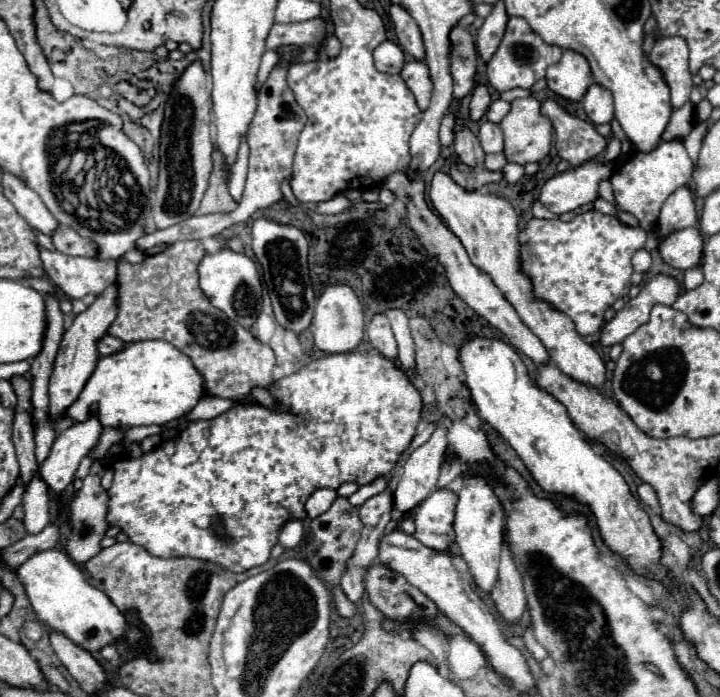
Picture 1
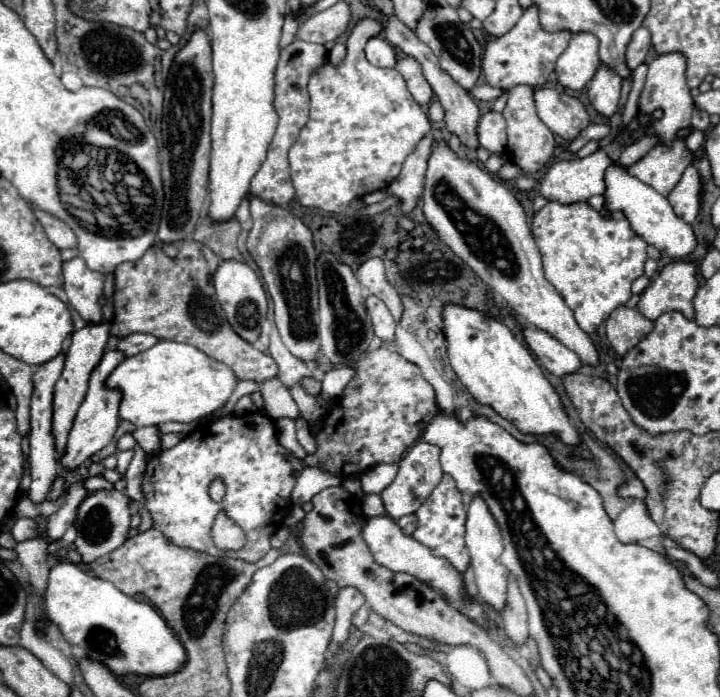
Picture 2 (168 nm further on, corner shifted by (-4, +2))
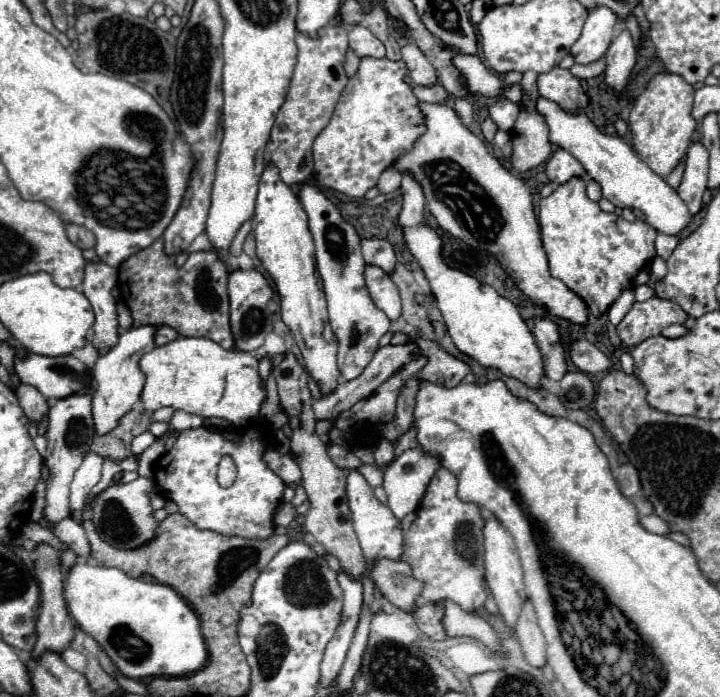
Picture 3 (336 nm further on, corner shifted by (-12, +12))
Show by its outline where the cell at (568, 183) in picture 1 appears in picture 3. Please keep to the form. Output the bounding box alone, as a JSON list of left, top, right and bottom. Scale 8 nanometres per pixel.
[546,148,586,186]

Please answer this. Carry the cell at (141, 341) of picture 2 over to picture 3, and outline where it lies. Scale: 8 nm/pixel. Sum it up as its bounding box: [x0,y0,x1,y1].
[154,326,178,346]

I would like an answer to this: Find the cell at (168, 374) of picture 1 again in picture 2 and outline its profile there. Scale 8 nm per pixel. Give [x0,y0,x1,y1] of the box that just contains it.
[106,340,238,426]

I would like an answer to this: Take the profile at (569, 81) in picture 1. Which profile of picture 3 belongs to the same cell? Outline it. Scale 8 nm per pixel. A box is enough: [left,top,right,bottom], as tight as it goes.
[570,6,618,64]

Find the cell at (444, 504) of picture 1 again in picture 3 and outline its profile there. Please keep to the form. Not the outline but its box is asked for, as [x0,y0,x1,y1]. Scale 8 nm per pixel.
[402,468,484,640]

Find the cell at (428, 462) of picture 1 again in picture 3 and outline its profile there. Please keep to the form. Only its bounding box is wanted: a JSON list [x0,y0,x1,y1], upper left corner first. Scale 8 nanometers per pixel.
[384,446,440,520]

